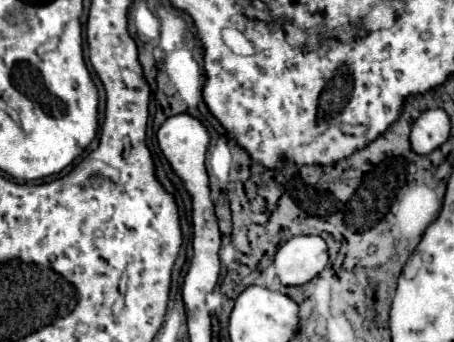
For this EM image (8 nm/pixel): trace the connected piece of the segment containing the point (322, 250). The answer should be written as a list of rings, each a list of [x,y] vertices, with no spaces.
[[[296,235],[276,253],[274,267],[282,285],[302,285],[314,279],[328,263],[326,241],[318,235]]]

